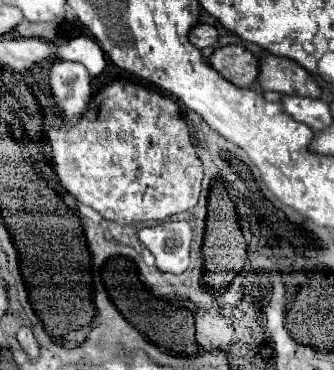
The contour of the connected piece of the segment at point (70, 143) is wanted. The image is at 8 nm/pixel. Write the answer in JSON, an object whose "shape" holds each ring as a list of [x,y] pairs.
{"shape":[[[114,80],[90,98],[84,116],[72,128],[48,128],[46,140],[52,146],[54,172],[60,184],[82,204],[92,206],[102,218],[122,226],[162,222],[172,214],[196,206],[202,182],[202,160],[192,144],[190,128],[182,116],[180,104],[160,92],[130,82]]]}

